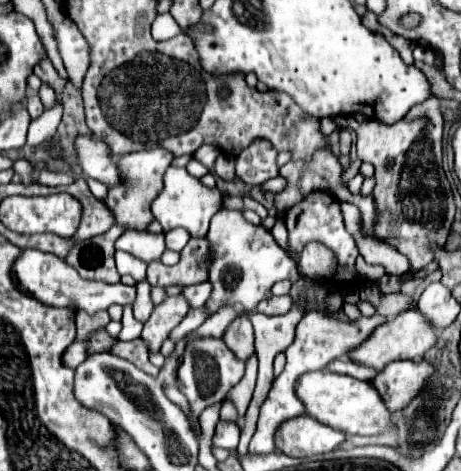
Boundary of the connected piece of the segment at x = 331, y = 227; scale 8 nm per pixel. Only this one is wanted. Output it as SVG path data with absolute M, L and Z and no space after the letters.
M317 190L311 192L305 200L301 200L291 210L287 210L285 226L295 236L309 236L307 242L311 242L311 240L321 242L321 244L325 244L327 248L331 248L335 252L337 260L341 262L341 268L339 268L339 274L337 274L337 282L341 282L341 278L343 278L343 282L351 282L351 280L357 278L357 274L353 270L353 264L355 264L359 251L355 242L353 242L353 238L351 238L351 234L345 230L337 198L333 198L333 196L325 194L325 192L317 192Z

